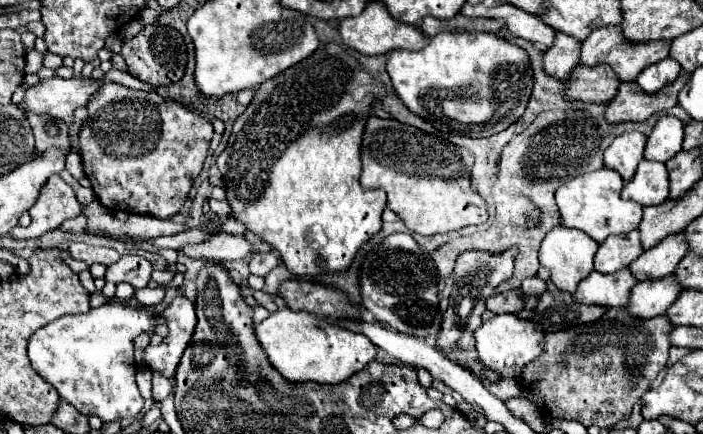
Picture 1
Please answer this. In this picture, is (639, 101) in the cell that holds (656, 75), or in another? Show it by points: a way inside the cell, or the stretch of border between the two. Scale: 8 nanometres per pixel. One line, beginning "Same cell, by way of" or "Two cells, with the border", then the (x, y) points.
Two cells, with the border (636, 82), (643, 89), (643, 92), (653, 95), (660, 92), (665, 86), (675, 82), (683, 74)

